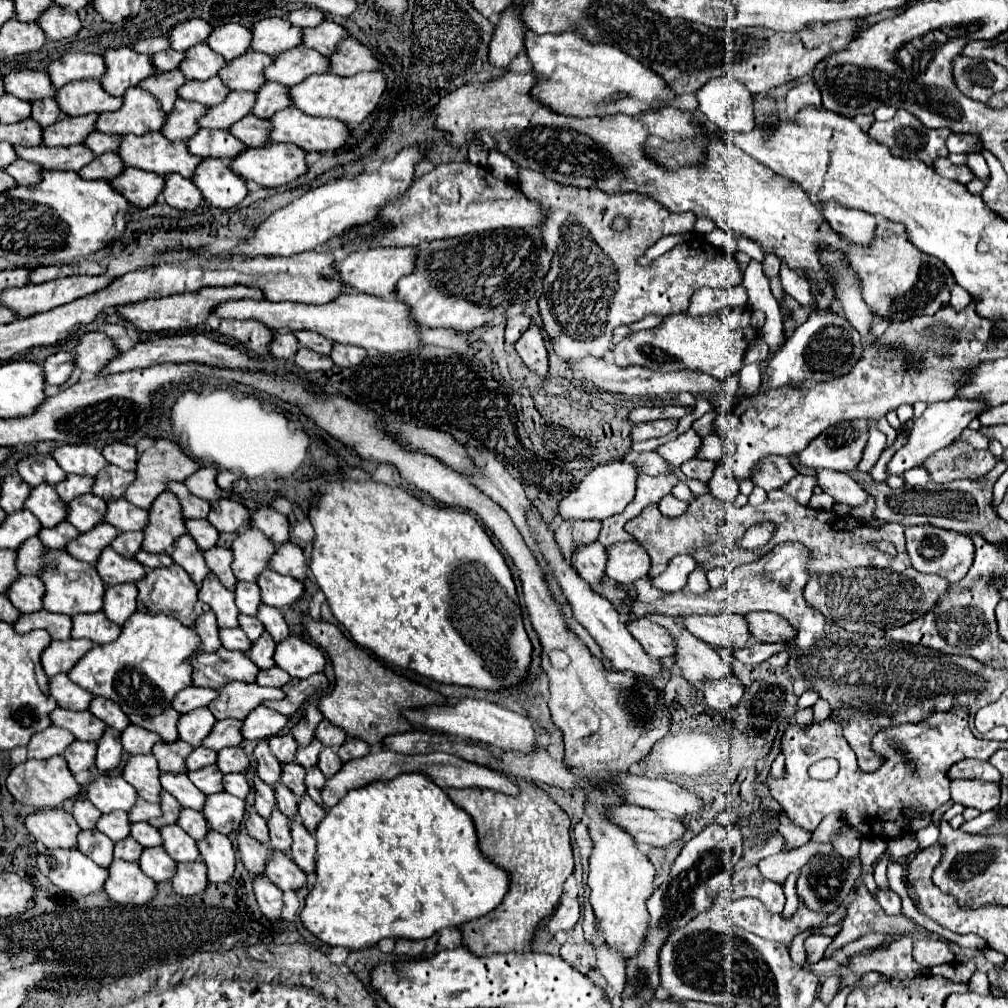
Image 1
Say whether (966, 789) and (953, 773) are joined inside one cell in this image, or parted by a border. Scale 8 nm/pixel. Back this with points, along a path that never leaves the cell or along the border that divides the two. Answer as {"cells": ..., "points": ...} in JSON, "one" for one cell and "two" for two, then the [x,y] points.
{"cells":"two","points":[[950,782],[957,781],[957,779],[978,779],[983,781],[994,781],[1000,783]]}

